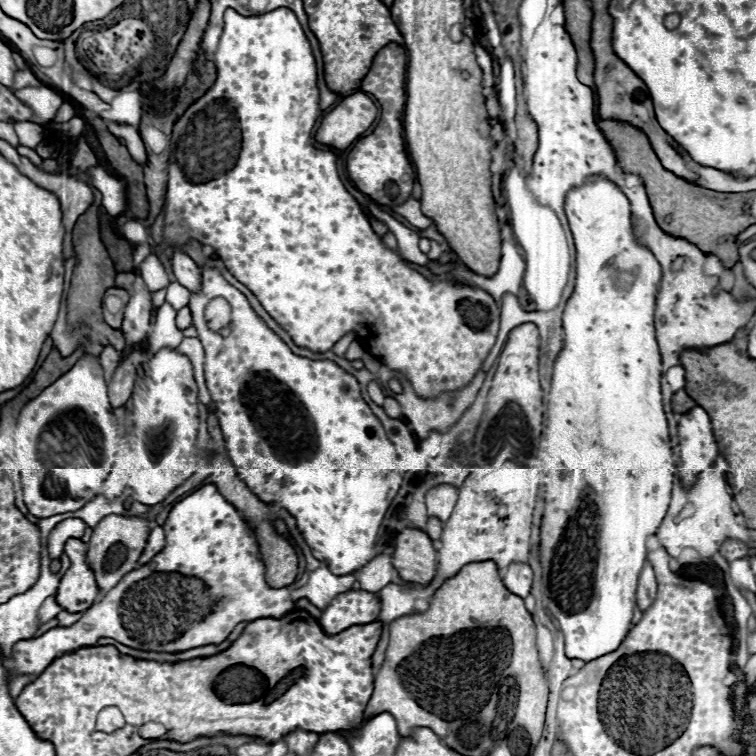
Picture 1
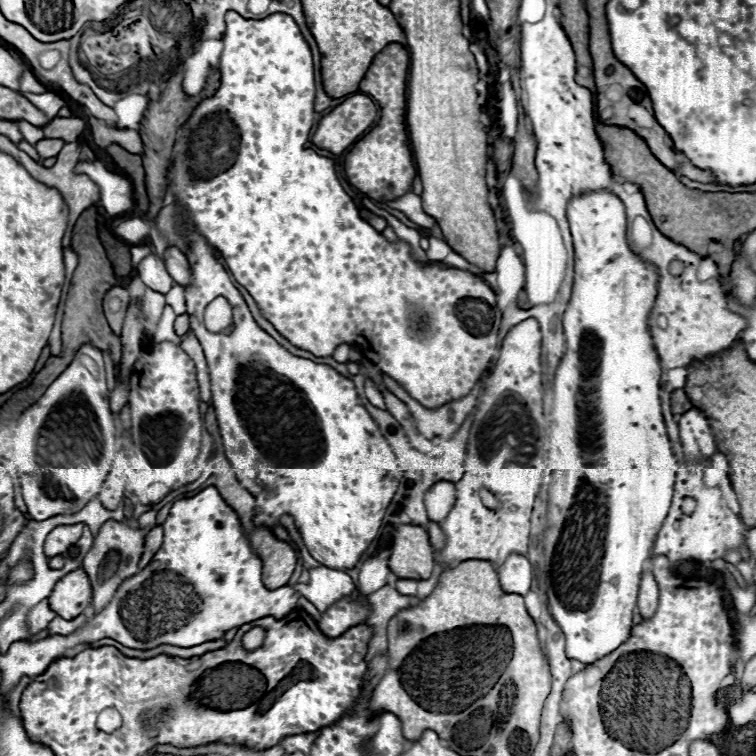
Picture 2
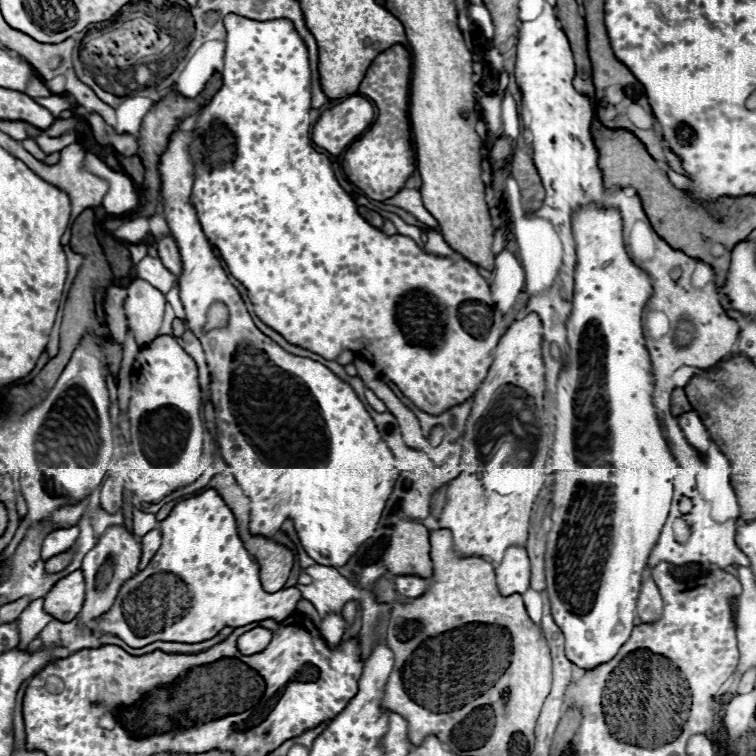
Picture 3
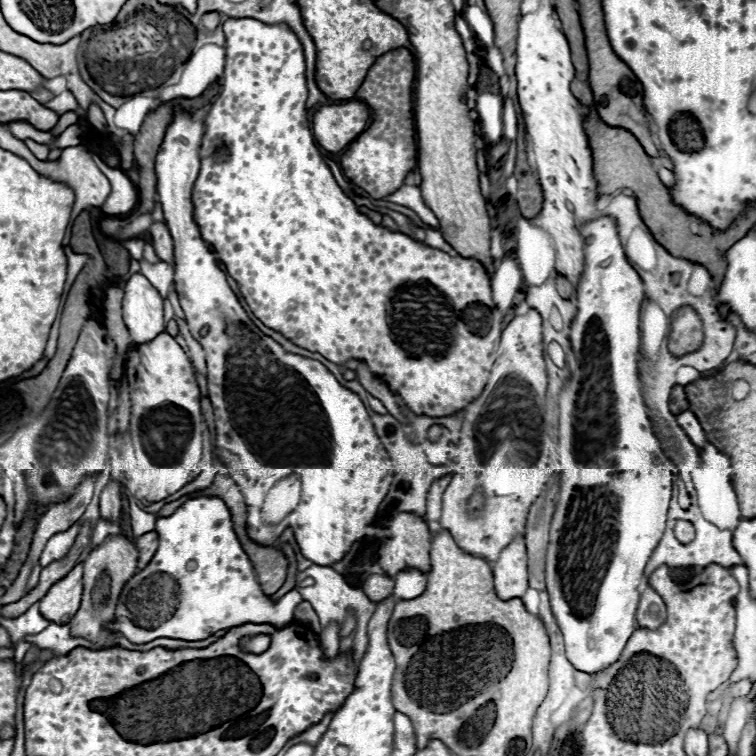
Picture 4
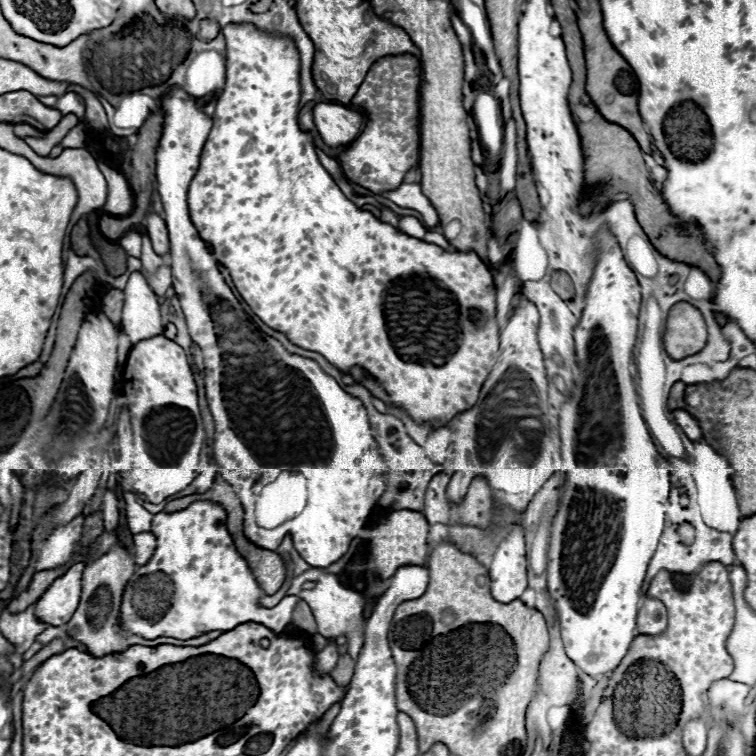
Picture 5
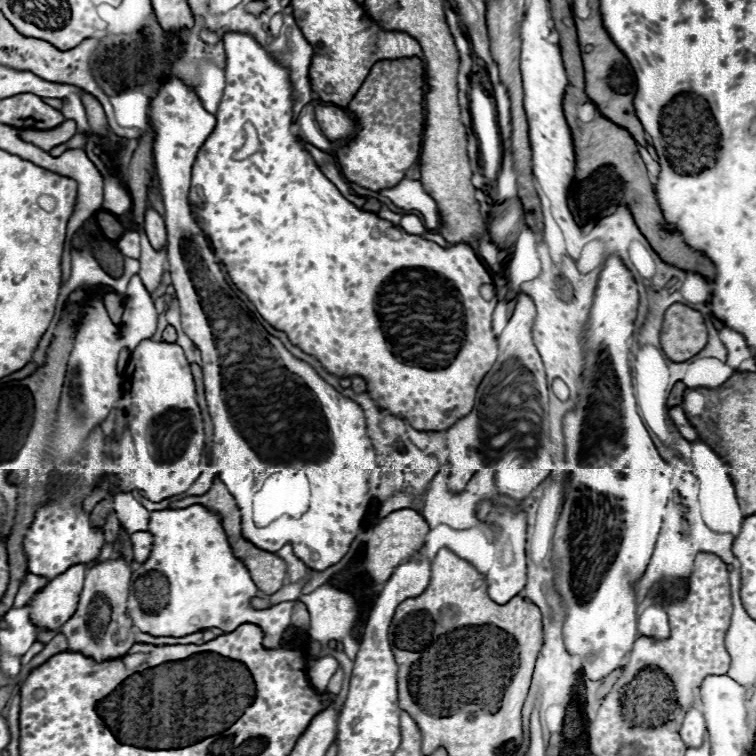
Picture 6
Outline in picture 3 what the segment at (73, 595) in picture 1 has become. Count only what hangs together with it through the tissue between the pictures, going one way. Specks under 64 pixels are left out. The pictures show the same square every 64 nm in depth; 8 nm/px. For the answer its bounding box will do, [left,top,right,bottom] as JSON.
[44,570,86,622]

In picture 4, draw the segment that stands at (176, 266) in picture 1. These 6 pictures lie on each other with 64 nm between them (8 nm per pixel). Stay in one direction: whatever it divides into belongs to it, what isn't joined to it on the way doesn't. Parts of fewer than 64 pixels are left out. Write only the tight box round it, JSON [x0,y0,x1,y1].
[150,224,174,266]

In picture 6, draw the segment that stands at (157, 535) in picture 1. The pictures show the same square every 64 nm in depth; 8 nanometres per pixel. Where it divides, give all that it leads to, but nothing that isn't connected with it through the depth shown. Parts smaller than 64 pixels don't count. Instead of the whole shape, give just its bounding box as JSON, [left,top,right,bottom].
[130,532,154,564]

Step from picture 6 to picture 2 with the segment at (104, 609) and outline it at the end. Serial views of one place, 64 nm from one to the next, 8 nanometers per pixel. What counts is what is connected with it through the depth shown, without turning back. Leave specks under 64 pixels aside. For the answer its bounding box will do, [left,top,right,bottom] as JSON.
[82,520,144,612]

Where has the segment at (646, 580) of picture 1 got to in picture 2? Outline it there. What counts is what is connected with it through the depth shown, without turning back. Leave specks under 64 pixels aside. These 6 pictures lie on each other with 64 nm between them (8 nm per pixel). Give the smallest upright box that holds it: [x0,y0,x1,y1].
[638,570,658,618]

